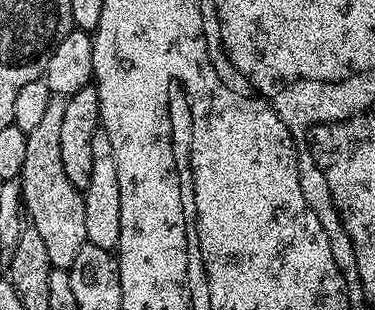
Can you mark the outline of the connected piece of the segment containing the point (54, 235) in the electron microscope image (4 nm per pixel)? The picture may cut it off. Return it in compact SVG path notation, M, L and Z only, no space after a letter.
M53 96L50 104L46 104L42 121L27 134L26 160L22 163L18 181L20 191L24 193L24 210L30 225L38 228L38 236L42 236L46 244L53 270L68 271L88 237L84 195L74 188L74 184L70 184L70 180L66 180L66 171L62 168L58 136L62 133L62 116L65 112L66 101L63 97Z

